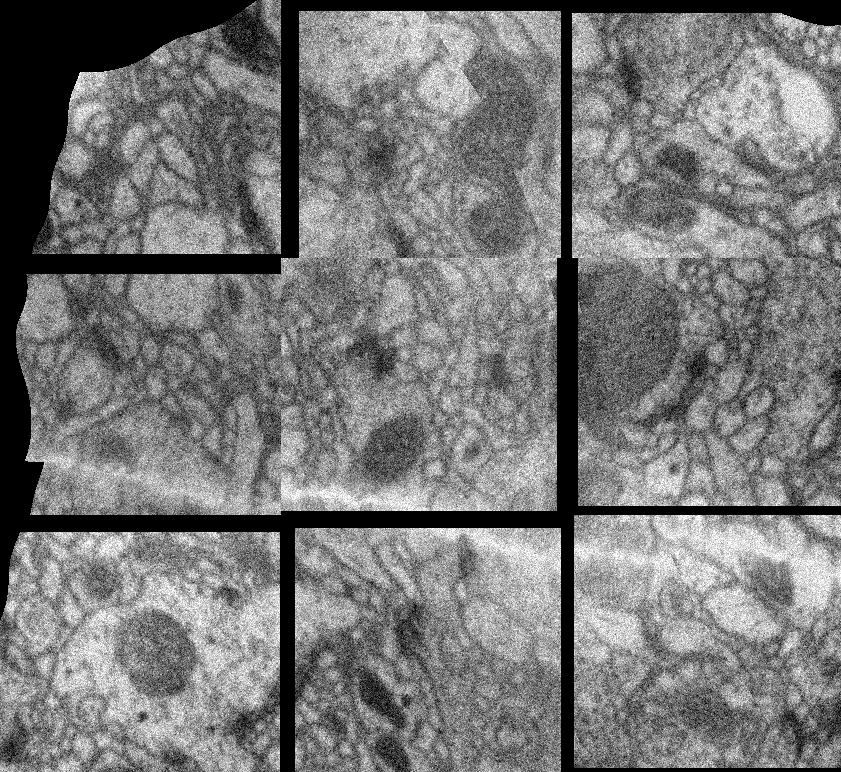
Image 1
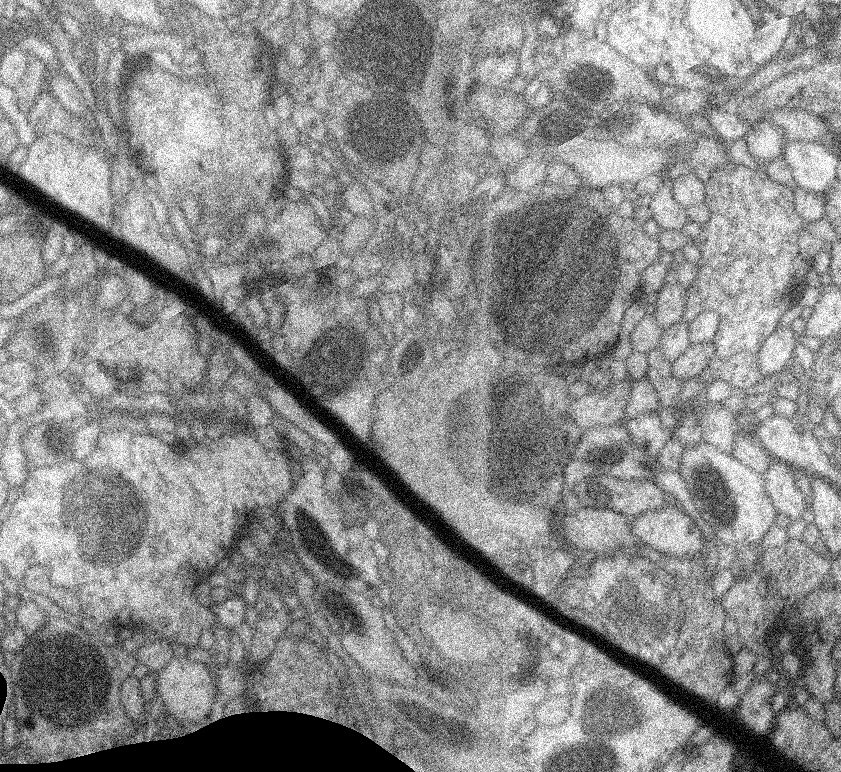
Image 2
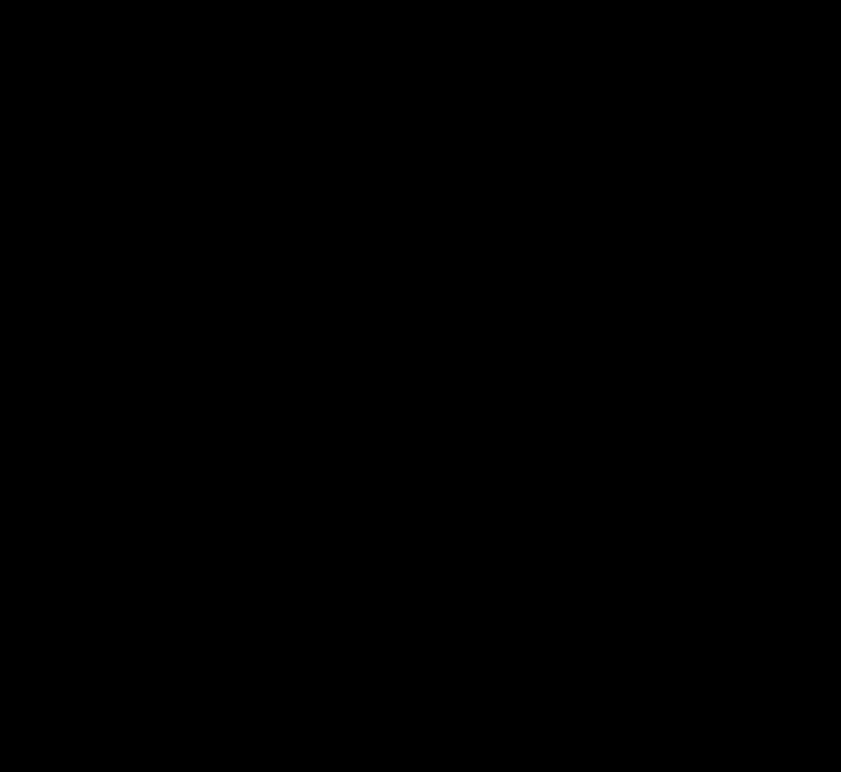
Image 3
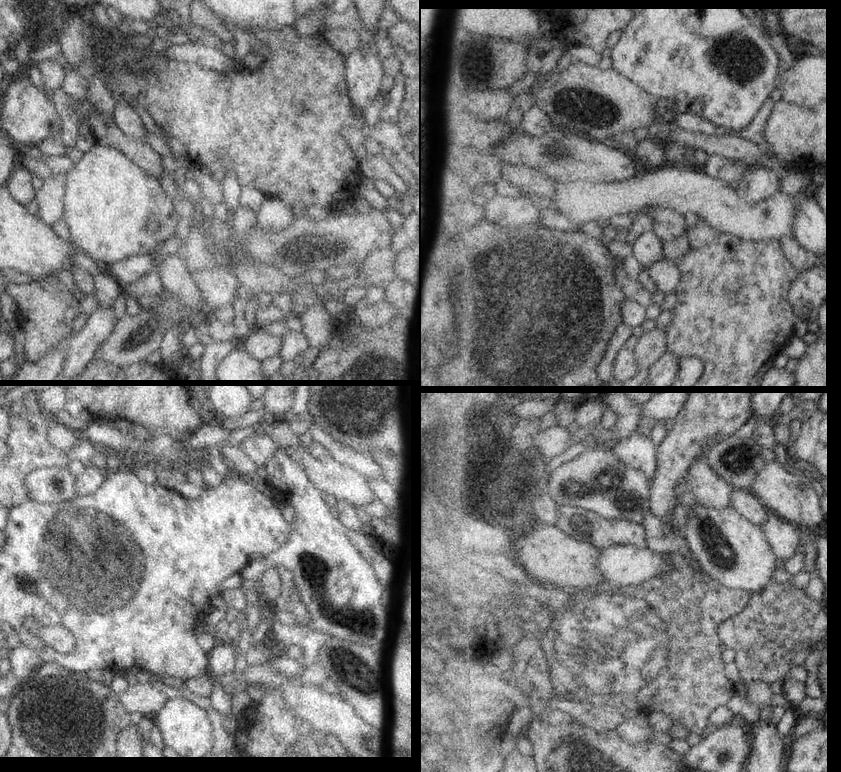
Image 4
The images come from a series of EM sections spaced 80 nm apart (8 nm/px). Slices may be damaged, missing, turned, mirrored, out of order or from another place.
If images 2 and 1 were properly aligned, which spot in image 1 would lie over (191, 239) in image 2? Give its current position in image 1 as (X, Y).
(288, 307)

